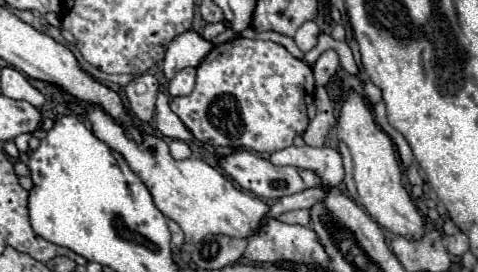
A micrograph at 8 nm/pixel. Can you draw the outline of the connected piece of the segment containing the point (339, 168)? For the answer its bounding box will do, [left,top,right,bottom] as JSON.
[269,146,345,186]

